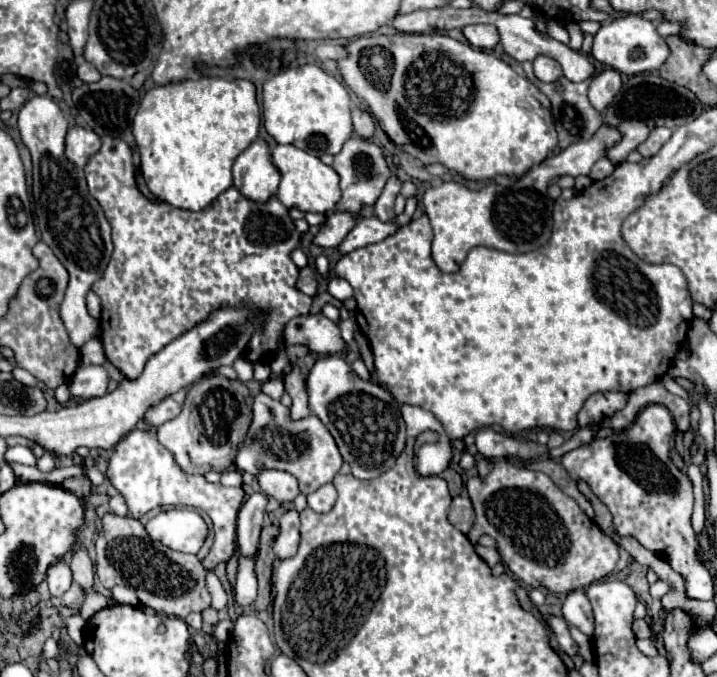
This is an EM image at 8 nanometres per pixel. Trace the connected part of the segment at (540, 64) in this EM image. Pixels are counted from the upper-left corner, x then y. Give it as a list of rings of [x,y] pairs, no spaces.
[[[536,58],[534,60],[534,74],[542,82],[556,82],[562,78],[562,66],[552,58]]]

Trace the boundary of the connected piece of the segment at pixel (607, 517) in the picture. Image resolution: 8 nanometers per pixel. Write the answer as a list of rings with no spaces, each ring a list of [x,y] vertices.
[[[590,496],[590,504],[596,512],[596,524],[600,526],[600,530],[604,530],[606,534],[612,534],[614,526],[612,526],[612,514],[608,512],[608,508],[596,496]]]

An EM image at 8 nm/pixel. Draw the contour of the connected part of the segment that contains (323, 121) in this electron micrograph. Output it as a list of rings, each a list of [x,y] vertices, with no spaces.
[[[308,64],[272,76],[264,82],[262,100],[264,126],[278,144],[292,144],[312,156],[338,154],[354,134],[346,86],[318,66]]]

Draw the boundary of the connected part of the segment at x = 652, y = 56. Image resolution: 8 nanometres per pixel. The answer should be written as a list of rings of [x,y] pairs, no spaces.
[[[628,14],[624,18],[616,18],[612,22],[602,24],[602,28],[594,36],[592,56],[604,66],[612,66],[622,74],[640,74],[658,70],[670,56],[670,48],[666,40],[658,34],[654,22],[644,20],[640,14]]]

